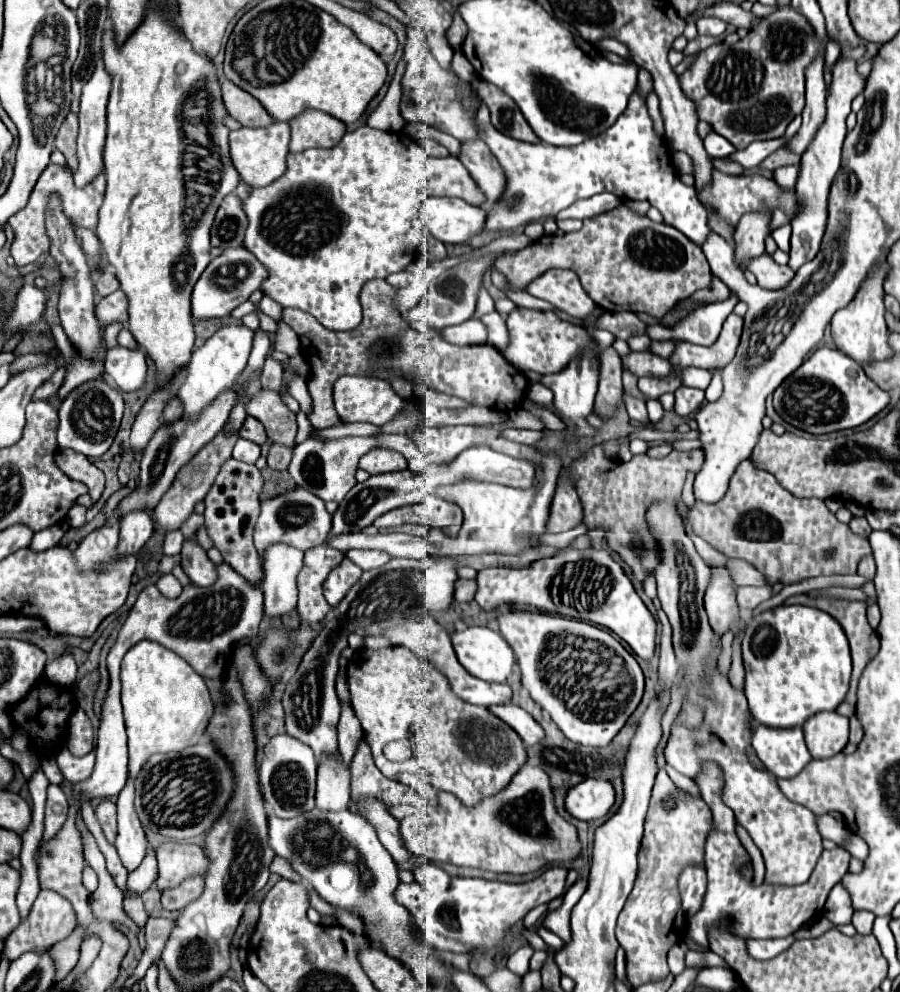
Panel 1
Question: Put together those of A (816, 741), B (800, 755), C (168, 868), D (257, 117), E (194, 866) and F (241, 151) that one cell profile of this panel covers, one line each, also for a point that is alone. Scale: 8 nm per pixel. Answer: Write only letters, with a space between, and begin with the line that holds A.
A
B
C E
D
F

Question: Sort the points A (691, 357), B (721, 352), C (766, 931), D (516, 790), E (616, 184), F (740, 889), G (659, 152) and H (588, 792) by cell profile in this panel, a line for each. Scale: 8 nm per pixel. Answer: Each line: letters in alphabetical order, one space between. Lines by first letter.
A B
C F
D
E G
H

